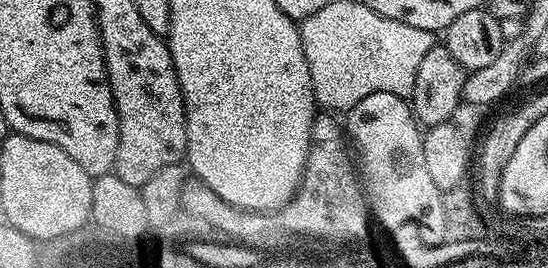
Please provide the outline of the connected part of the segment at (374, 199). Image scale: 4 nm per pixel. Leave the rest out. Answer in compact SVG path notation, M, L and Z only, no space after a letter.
M374 92L370 96L366 96L361 100L354 109L347 111L346 118L346 134L350 139L351 145L360 149L360 158L358 154L358 177L362 183L362 189L366 195L366 201L370 207L371 213L380 217L380 222L384 226L390 226L389 228L397 228L404 223L411 223L413 220L419 219L419 214L424 214L432 205L434 207L441 201L442 192L434 184L434 180L430 180L430 172L426 169L426 156L422 152L422 144L424 143L422 137L421 127L418 125L413 113L411 105L401 95L394 92Z

